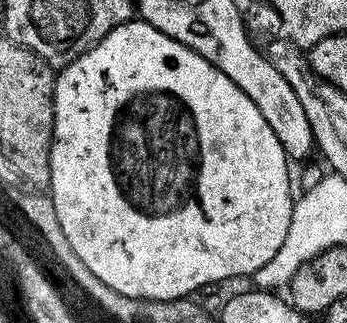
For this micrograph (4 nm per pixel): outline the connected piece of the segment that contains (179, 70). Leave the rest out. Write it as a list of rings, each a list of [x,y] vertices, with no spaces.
[[[132,18],[127,23],[117,26],[101,43],[94,44],[88,52],[78,56],[71,64],[64,64],[58,69],[55,77],[55,125],[51,143],[51,187],[49,189],[51,204],[55,207],[55,220],[59,223],[60,230],[63,231],[60,232],[62,239],[69,242],[73,254],[77,254],[77,258],[81,258],[81,262],[85,262],[85,266],[89,266],[91,273],[97,278],[101,278],[101,282],[105,282],[105,286],[117,290],[117,294],[128,296],[134,300],[181,300],[195,294],[191,292],[197,291],[198,288],[203,290],[208,286],[219,286],[217,284],[221,283],[226,276],[254,277],[255,272],[261,270],[261,266],[265,266],[265,262],[269,262],[269,258],[273,258],[273,254],[277,254],[277,250],[281,248],[281,242],[285,240],[285,233],[289,230],[293,195],[291,196],[291,172],[286,168],[286,164],[289,164],[286,150],[281,146],[281,142],[277,142],[277,134],[273,134],[273,130],[269,130],[269,122],[265,122],[265,118],[261,118],[261,110],[257,110],[257,106],[253,106],[251,99],[228,76],[221,74],[221,70],[217,70],[217,66],[213,66],[208,60],[201,58],[201,54],[197,54],[186,48],[181,42],[161,34],[161,30],[149,26],[142,18]]]

